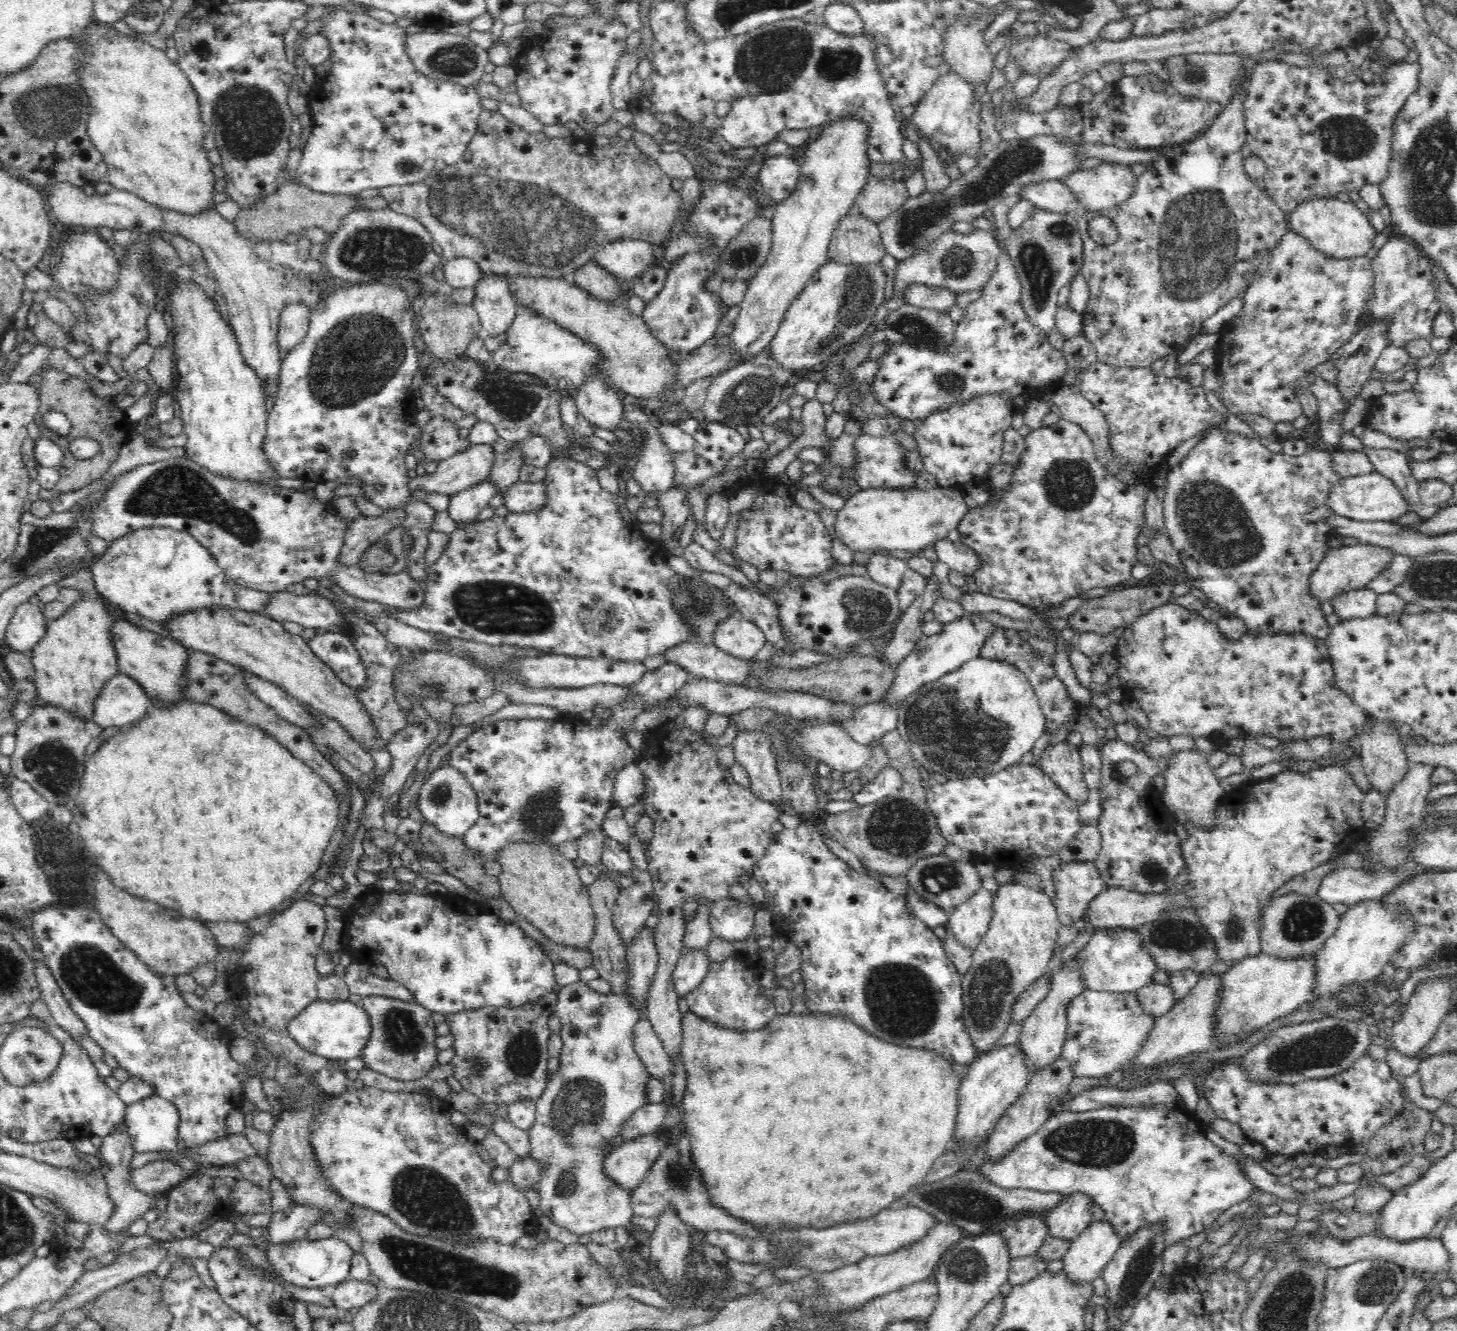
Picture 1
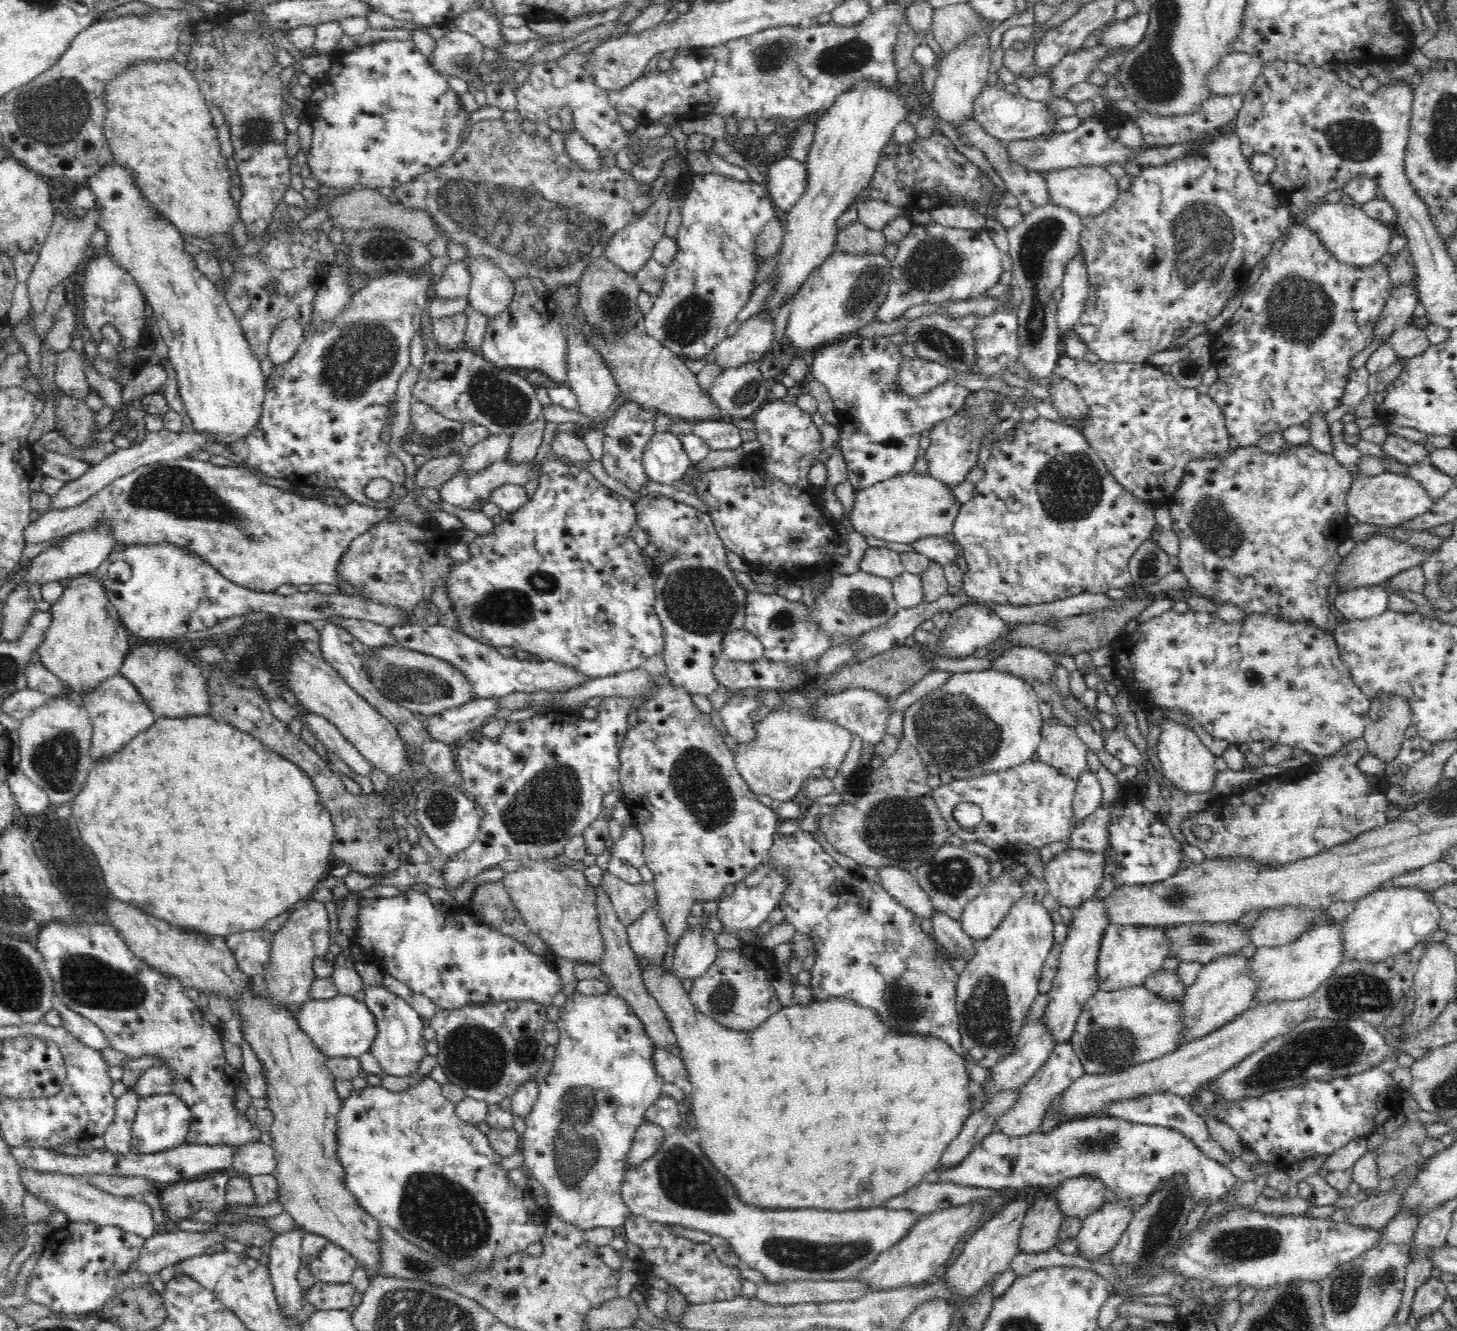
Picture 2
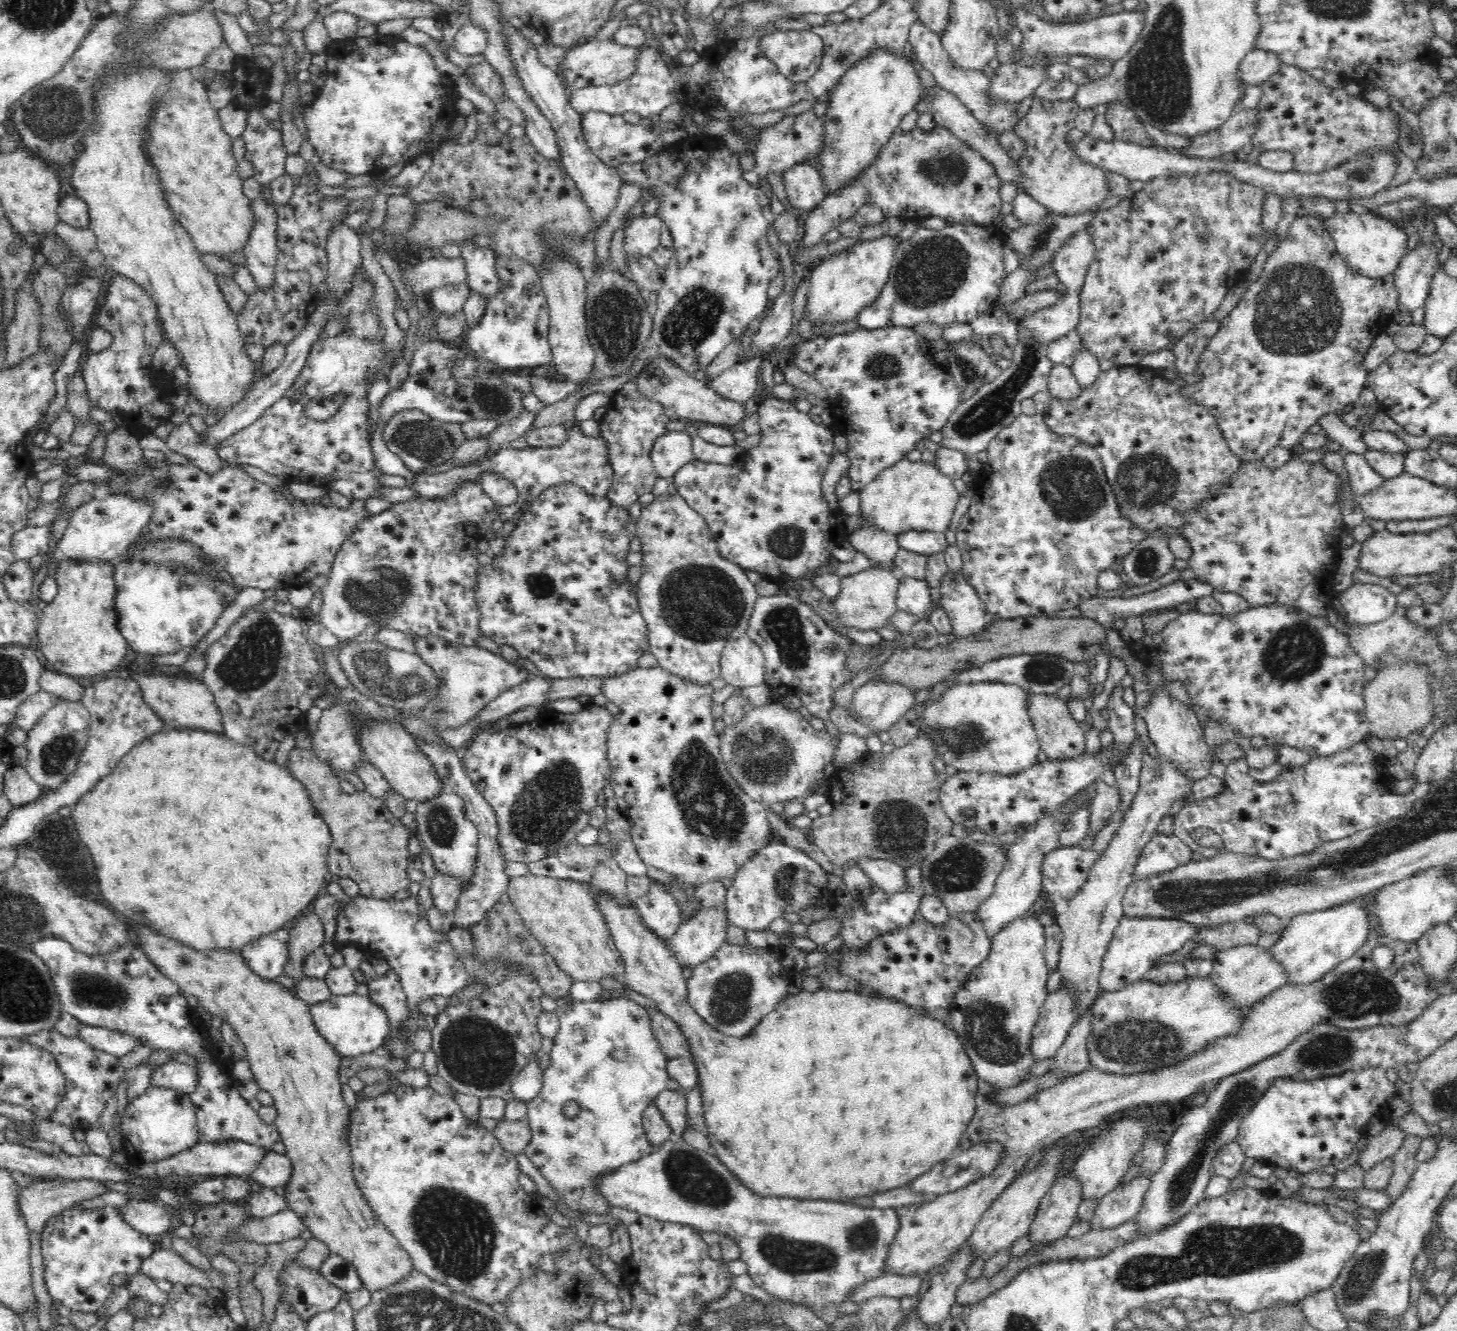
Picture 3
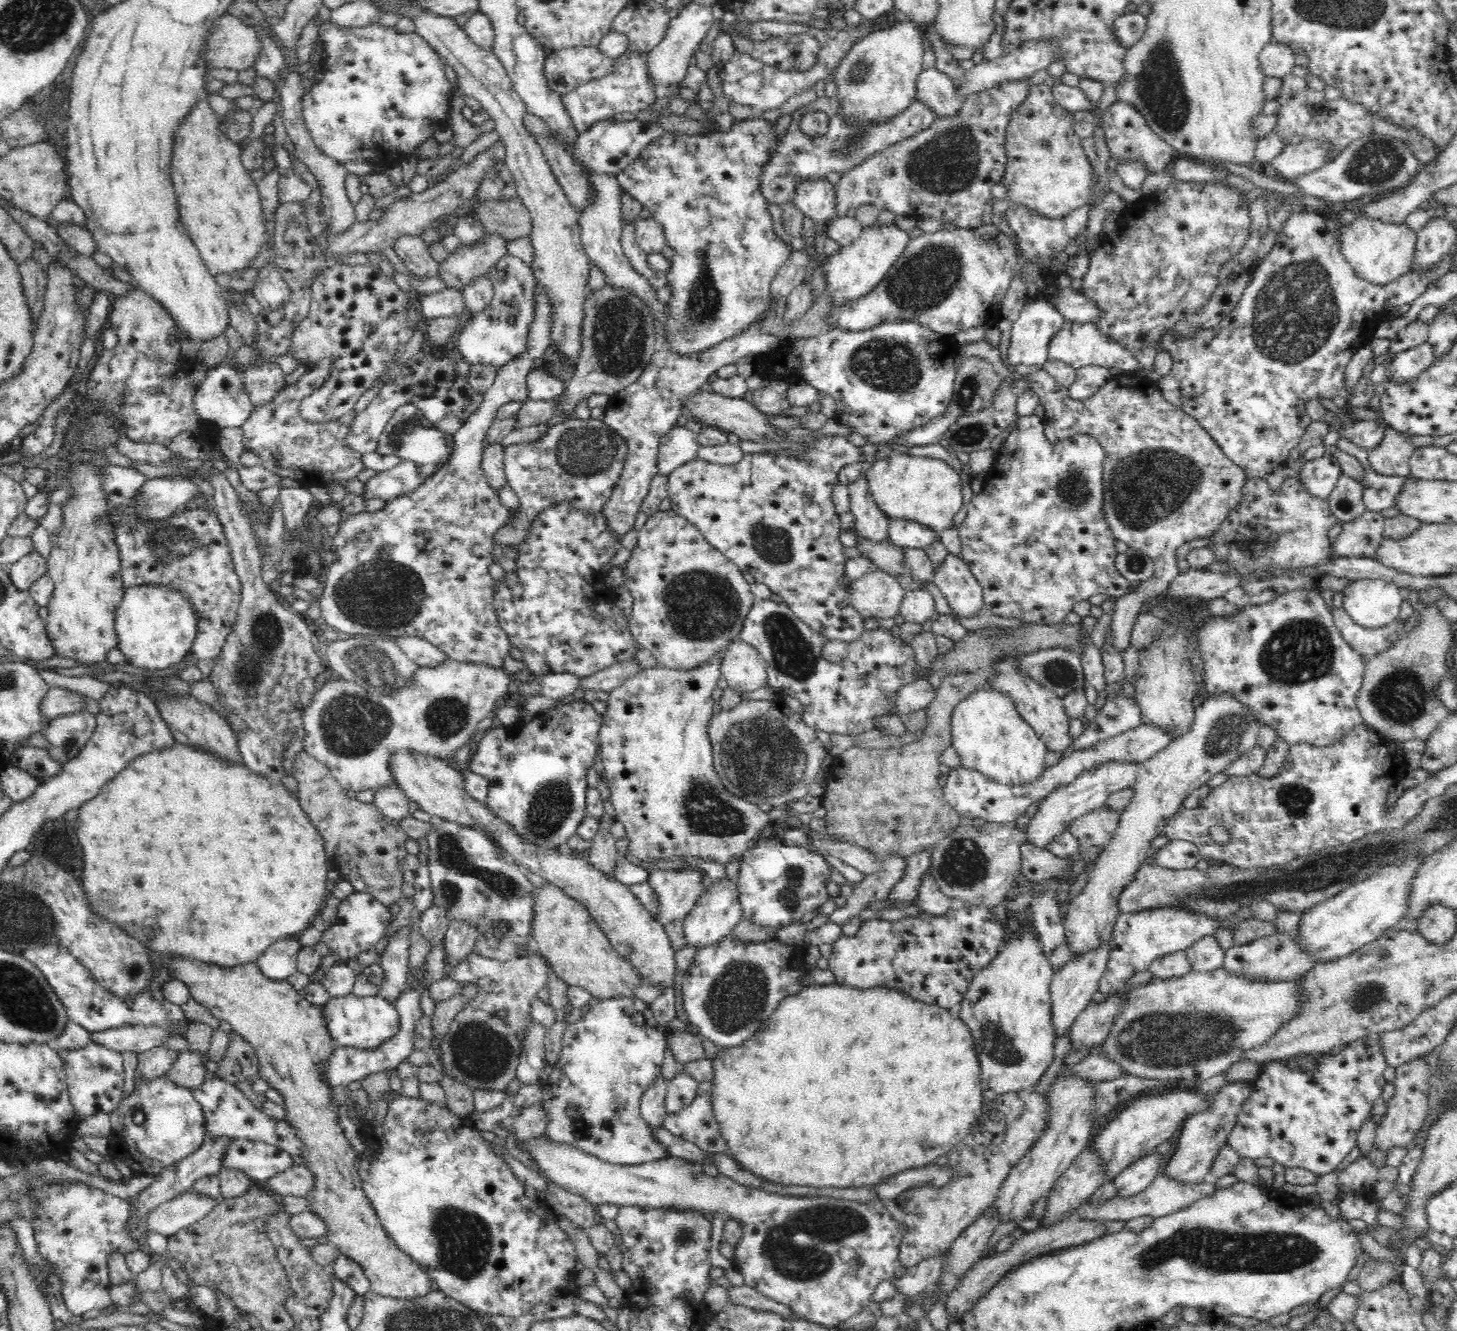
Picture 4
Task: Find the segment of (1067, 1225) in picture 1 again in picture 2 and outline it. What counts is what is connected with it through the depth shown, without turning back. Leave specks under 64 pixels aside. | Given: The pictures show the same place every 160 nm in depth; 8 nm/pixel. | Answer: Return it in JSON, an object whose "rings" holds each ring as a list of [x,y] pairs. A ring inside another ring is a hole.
{"rings":[[[1072,1178],[1064,1182],[1054,1199],[1064,1219],[1080,1219],[1082,1223],[1105,1204],[1105,1186],[1093,1178]]]}

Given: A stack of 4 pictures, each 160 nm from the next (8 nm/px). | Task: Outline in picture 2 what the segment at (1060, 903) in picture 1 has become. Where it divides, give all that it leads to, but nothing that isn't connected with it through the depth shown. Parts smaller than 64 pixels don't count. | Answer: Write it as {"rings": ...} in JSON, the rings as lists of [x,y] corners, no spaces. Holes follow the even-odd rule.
{"rings":[[[1067,848],[1054,860],[1045,865],[1045,880],[1049,886],[1048,893],[1058,900],[1062,906],[1078,908],[1087,900],[1092,899],[1104,880],[1104,854],[1071,850]]]}

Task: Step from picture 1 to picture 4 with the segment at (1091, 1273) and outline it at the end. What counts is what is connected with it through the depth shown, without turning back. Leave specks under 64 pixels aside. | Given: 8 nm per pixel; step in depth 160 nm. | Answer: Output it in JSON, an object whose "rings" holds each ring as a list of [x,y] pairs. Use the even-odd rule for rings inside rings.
{"rings":[[[1156,1151],[1130,1165],[1113,1180],[1115,1196],[1119,1198],[1137,1197],[1142,1194],[1158,1174],[1161,1174],[1161,1154]]]}

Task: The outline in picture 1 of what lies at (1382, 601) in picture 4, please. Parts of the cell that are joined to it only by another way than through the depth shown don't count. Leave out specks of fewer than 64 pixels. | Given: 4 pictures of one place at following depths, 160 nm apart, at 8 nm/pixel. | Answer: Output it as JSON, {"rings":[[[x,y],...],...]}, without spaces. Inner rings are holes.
{"rings":[[[1366,587],[1335,596],[1331,600],[1332,608],[1334,608],[1333,621],[1366,618],[1374,615],[1377,596],[1378,594]]]}

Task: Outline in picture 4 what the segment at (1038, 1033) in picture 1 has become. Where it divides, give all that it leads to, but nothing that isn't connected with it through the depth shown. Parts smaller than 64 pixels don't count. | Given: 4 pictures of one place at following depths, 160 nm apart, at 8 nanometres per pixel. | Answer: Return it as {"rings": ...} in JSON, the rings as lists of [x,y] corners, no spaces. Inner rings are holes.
{"rings":[[[1227,694],[1206,697],[1195,709],[1194,720],[1189,734],[1172,741],[1150,760],[1138,764],[1132,800],[1119,816],[1110,842],[1097,856],[1085,887],[1064,909],[1065,942],[1071,958],[1081,957],[1090,950],[1098,950],[1108,944],[1121,913],[1118,900],[1122,891],[1134,880],[1138,870],[1145,866],[1152,840],[1160,835],[1166,822],[1183,807],[1184,800],[1258,744],[1260,726],[1256,719],[1245,706],[1239,705]]]}

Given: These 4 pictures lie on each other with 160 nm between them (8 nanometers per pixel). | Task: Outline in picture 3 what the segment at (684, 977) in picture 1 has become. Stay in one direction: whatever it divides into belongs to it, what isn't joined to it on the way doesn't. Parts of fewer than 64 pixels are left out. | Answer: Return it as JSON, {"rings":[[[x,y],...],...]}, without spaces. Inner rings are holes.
{"rings":[[[725,905],[718,908],[705,906],[682,923],[668,943],[673,955],[684,968],[696,968],[702,962],[714,958],[714,954],[726,943]]]}

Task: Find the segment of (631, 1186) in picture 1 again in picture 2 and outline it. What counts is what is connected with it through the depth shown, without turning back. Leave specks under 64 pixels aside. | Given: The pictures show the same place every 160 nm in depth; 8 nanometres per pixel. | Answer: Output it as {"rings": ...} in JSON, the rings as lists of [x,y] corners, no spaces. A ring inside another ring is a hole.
{"rings":[[[644,1121],[636,1131],[632,1144],[626,1153],[625,1172],[642,1166],[660,1150],[664,1142],[664,1130]]]}

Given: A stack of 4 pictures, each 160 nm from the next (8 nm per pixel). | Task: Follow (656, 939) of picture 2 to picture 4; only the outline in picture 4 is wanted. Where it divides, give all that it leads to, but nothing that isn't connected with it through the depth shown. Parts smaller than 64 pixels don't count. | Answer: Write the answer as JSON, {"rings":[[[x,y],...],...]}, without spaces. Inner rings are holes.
{"rings":[[[650,870],[647,880],[657,896],[657,921],[662,926],[668,926],[676,920],[683,921],[687,914],[696,906],[698,897],[703,890],[703,876],[700,872],[688,870]]]}

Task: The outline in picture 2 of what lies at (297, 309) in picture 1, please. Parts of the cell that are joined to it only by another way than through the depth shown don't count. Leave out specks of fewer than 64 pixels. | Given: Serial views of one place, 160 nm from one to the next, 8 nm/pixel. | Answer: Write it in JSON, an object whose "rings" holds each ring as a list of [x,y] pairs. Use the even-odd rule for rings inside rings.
{"rings":[[[294,318],[278,322],[269,342],[268,356],[275,365],[288,362],[305,341],[306,327]]]}

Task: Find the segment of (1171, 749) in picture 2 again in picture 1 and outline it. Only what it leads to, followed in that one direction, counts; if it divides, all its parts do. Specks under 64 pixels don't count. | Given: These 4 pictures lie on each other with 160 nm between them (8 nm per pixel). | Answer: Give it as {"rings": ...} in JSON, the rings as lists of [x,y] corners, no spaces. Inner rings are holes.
{"rings":[[[1198,750],[1196,753],[1178,754],[1166,772],[1166,788],[1160,794],[1161,801],[1168,811],[1175,811],[1186,816],[1186,822],[1202,830],[1212,830],[1217,812],[1222,806],[1225,791],[1221,788],[1219,778],[1214,775],[1209,764],[1209,754]]]}

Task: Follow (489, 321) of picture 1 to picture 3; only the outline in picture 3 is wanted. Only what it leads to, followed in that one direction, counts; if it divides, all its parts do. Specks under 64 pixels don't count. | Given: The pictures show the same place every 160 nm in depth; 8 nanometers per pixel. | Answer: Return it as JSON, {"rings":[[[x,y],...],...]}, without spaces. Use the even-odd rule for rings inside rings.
{"rings":[[[464,241],[459,246],[471,293],[478,294],[487,301],[497,298],[502,293],[497,256],[490,248],[472,242]]]}

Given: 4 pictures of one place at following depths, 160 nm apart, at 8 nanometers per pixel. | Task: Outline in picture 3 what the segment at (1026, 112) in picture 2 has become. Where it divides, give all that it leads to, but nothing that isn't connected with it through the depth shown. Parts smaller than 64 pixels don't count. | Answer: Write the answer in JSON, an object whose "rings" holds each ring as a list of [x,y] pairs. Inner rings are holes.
{"rings":[[[914,19],[914,24],[908,31],[908,42],[914,49],[914,54],[920,60],[923,68],[926,68],[930,74],[933,74],[935,81],[948,92],[957,96],[967,107],[968,110],[989,130],[992,135],[1016,133],[1018,122],[1022,122],[1024,117],[1018,112],[1017,102],[1006,101],[1006,99],[996,99],[990,97],[990,76],[986,76],[980,70],[964,70],[958,72],[951,64],[942,39],[920,19]]]}

